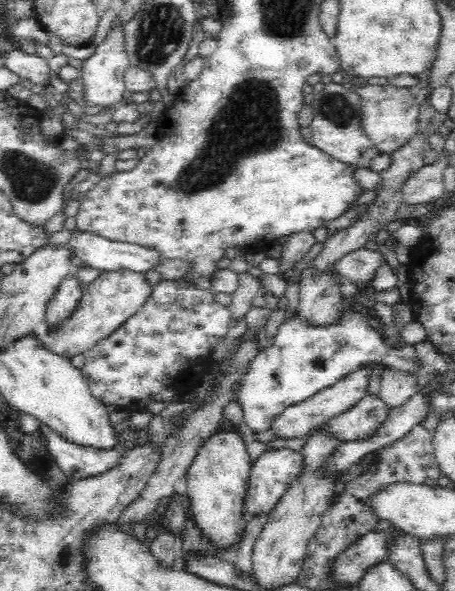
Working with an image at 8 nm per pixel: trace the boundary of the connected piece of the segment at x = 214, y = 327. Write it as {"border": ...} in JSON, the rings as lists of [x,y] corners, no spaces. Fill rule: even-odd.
{"border":[[[161,279],[152,288],[148,302],[135,315],[127,319],[112,335],[99,340],[84,353],[85,363],[80,371],[92,394],[105,406],[116,405],[120,409],[138,403],[142,409],[146,409],[149,403],[173,397],[179,399],[186,392],[195,390],[211,369],[213,350],[224,341],[232,325],[232,312],[227,306],[215,301],[213,292],[193,289],[191,284],[185,284],[181,279]]]}

